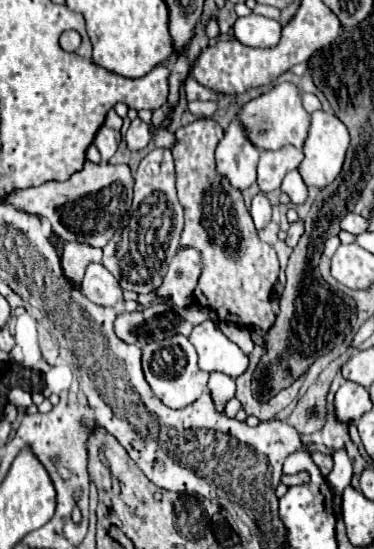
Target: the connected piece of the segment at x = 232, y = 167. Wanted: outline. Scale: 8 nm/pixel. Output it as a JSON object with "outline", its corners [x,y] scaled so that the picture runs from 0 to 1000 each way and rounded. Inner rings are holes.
{"outline":[[[626,217],[578,268],[578,311],[588,311],[620,341],[652,348],[684,330],[690,282],[695,275],[658,253],[642,220]]]}

